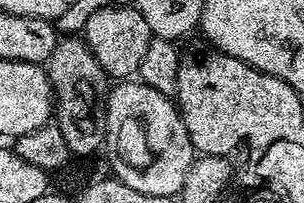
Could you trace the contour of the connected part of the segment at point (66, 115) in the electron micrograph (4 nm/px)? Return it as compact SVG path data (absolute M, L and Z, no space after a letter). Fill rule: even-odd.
M67 34L59 38L56 48L49 54L45 67L47 81L51 83L53 97L53 120L61 130L62 137L72 157L91 156L95 151L104 147L107 138L107 93L109 91L109 77L103 67L93 58L86 40L75 34Z

